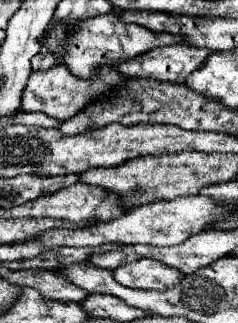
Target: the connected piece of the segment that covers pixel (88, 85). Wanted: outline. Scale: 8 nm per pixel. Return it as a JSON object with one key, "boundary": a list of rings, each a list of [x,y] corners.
{"boundary":[[[62,64],[62,66],[50,68],[48,72],[34,72],[30,76],[30,80],[24,88],[22,108],[26,112],[44,112],[44,114],[58,118],[58,120],[70,120],[78,112],[86,110],[90,104],[110,98],[116,90],[120,90],[126,84],[126,80],[128,78],[114,68],[102,68],[100,76],[96,80],[80,80],[68,70],[68,66]]]}

